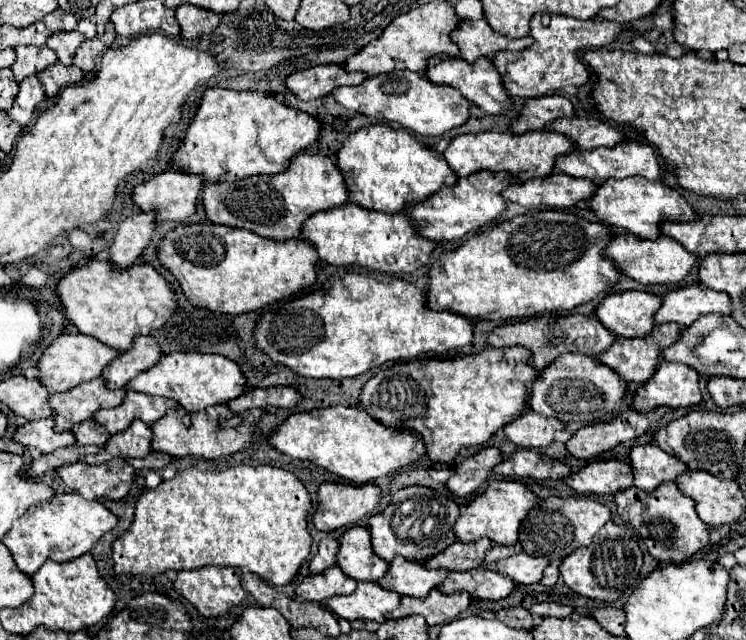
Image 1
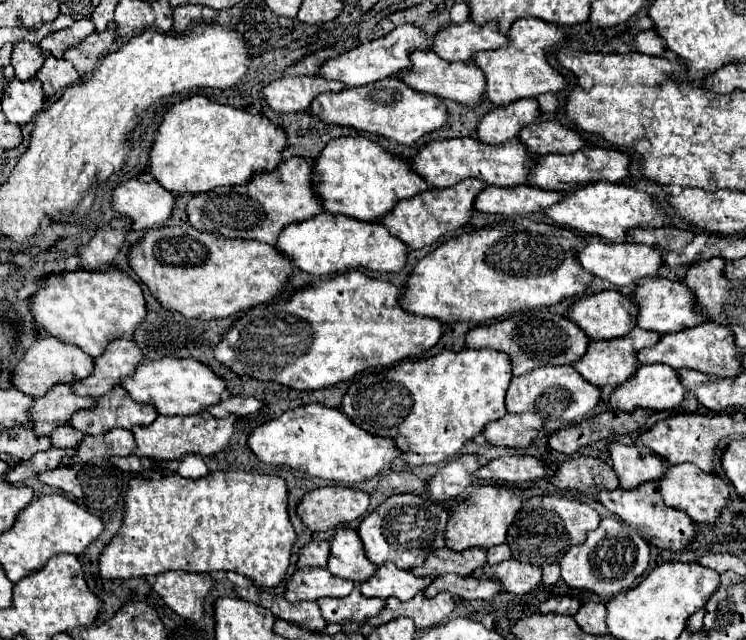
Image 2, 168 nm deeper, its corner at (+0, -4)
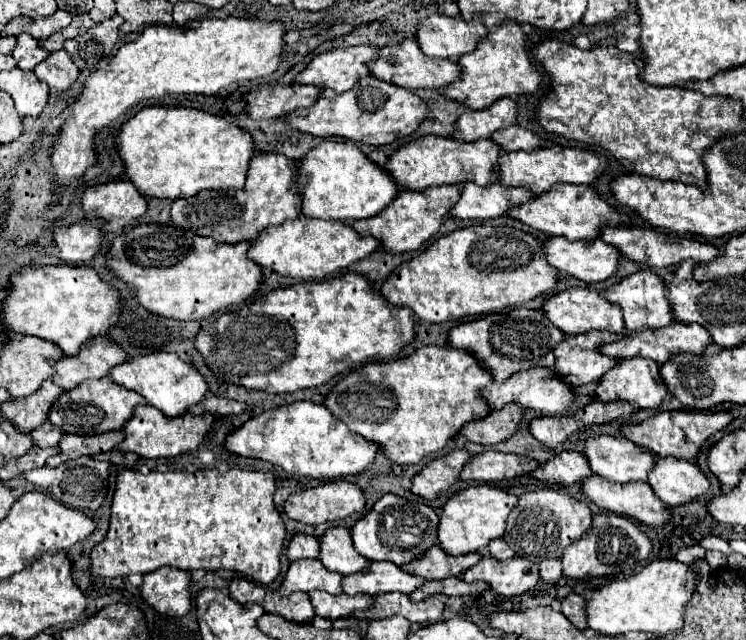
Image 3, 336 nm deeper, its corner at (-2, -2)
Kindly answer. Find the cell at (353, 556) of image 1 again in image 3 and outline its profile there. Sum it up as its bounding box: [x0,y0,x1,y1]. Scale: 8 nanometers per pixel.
[320,526,370,576]

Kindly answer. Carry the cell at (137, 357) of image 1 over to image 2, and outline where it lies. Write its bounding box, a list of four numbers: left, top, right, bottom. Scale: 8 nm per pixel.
[72,338,142,398]

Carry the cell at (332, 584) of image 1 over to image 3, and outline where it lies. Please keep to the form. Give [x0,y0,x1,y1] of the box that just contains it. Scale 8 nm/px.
[280,560,342,596]

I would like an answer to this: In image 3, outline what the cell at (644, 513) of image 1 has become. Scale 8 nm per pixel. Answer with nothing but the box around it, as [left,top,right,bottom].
[582,476,672,528]

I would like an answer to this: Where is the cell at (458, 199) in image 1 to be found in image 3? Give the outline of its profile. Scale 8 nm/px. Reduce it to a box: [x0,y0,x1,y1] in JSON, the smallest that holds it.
[352,184,462,254]

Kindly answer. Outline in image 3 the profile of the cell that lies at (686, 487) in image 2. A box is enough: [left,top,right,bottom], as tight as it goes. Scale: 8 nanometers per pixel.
[648,458,710,508]

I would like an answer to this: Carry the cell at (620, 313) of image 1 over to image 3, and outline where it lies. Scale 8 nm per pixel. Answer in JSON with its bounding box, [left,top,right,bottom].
[544,288,624,336]

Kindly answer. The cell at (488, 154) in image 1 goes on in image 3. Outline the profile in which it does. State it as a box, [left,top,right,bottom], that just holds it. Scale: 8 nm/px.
[386,136,502,190]

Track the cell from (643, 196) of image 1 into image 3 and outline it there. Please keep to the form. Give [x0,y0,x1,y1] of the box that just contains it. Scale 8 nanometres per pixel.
[508,184,630,240]

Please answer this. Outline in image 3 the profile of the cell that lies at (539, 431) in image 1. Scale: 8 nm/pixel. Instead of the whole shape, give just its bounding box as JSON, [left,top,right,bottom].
[462,404,524,446]

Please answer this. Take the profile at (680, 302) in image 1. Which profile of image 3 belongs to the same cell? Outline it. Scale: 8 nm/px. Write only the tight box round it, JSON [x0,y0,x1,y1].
[604,270,674,332]

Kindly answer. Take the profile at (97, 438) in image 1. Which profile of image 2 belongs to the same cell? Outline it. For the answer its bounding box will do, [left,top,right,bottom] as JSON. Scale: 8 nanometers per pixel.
[50,426,84,448]

